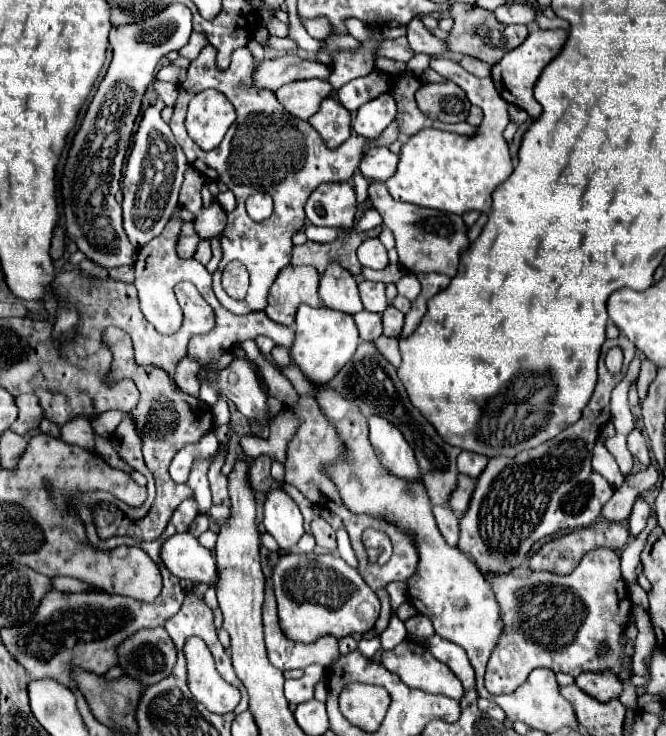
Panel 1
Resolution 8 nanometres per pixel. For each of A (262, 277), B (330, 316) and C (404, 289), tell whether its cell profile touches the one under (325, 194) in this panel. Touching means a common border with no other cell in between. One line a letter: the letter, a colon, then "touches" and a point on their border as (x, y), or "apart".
A: touches (315, 190)
B: apart
C: apart

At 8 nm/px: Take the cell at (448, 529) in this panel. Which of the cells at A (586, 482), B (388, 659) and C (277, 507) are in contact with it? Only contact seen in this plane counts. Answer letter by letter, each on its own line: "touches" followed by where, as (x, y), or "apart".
A: touches (459, 529)
B: apart
C: apart

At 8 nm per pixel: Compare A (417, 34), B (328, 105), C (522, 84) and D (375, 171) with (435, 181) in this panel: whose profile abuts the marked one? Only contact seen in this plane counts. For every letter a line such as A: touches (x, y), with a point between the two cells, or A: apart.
A: touches (440, 56)
B: apart
C: touches (498, 91)
D: touches (395, 170)

